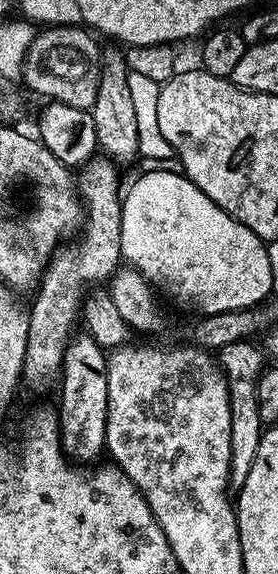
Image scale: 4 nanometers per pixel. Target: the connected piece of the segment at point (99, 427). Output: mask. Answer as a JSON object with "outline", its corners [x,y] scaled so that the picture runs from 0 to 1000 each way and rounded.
{"outline":[[[317,582],[266,584],[234,605],[212,678],[219,676],[219,780],[252,803],[291,812],[320,812],[367,800],[381,786],[385,763],[385,645],[392,622],[381,608],[342,596]]]}

